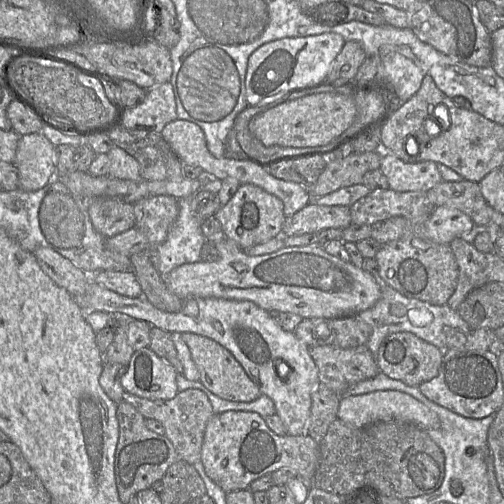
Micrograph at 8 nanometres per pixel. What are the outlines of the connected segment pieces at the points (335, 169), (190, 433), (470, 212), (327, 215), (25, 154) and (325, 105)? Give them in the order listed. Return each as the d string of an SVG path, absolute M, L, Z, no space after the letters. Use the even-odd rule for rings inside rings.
M382 151L352 153L341 159L327 157L327 164L317 182L309 189L313 198L330 194L340 188L362 184L363 176L380 168Z
M199 389L180 391L170 400L151 400L124 390L123 400L130 403L145 418L155 419L165 428L165 436L173 444L179 459L194 464L201 459L201 449L207 423L215 414L207 396Z
M442 181L427 191L427 197L434 208L445 206L460 210L468 215L475 225L484 226L491 222L490 205L483 197L477 182Z
M310 202L285 219L282 236L318 233L329 228L345 229L352 224L347 206L324 206Z
M42 132L20 136L15 160L18 189L33 192L56 177L55 146Z
M322 93L284 102L256 115L249 123L249 130L265 146L326 146L351 126L356 114L353 95Z

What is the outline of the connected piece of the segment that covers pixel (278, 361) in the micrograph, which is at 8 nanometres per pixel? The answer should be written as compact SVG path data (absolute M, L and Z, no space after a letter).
M92 280L83 295L73 298L83 311L121 314L147 321L151 326L171 334L174 332L194 333L214 340L231 352L250 379L258 385L261 393L272 399L276 414L281 418L287 435L308 434L311 395L320 383L318 368L309 354L308 347L296 337L294 332L283 330L270 312L252 301L189 298L182 301L182 306L196 299L198 303L198 314L190 316L183 310L162 311L151 304L143 293L140 297L123 296Z

